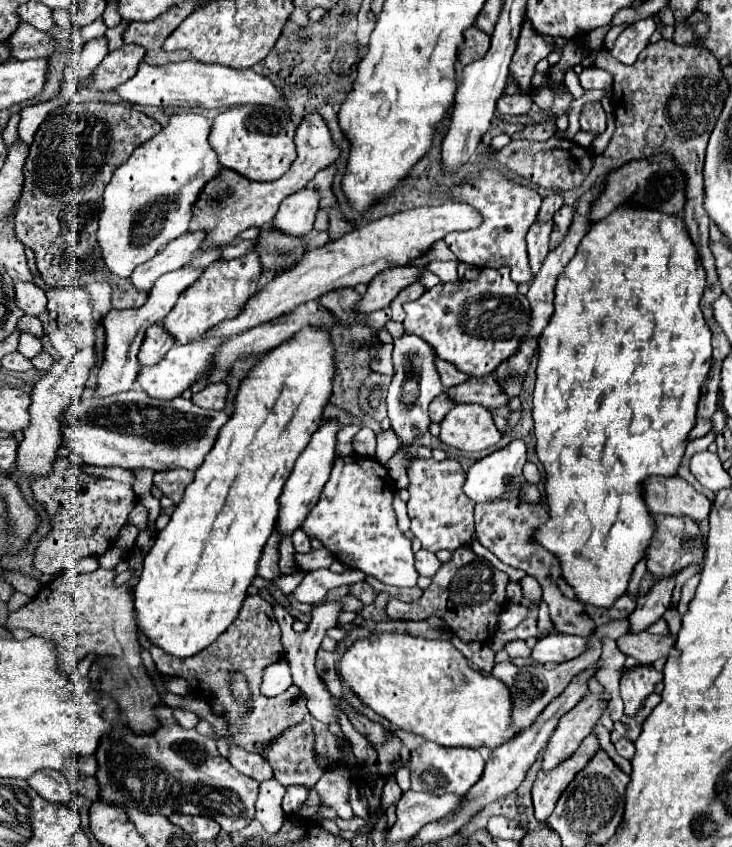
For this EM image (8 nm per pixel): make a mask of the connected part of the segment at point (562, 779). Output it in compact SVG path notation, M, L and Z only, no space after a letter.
M588 735L580 747L574 751L570 759L566 759L560 767L552 771L538 771L538 777L532 785L532 801L534 801L534 815L536 821L544 823L550 813L554 811L562 791L568 787L568 783L574 779L574 775L586 767L586 763L592 759L592 755L600 749L596 735Z

